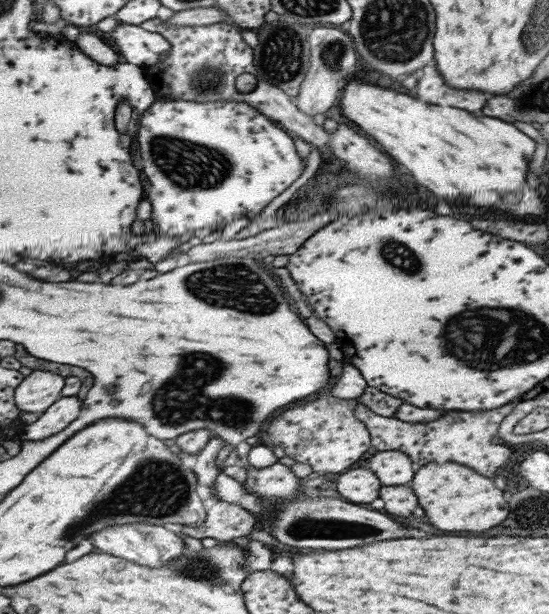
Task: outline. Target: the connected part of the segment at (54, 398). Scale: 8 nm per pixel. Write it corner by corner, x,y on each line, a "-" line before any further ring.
33,371
16,391
16,404
27,413
45,413
62,398
66,377
52,371

